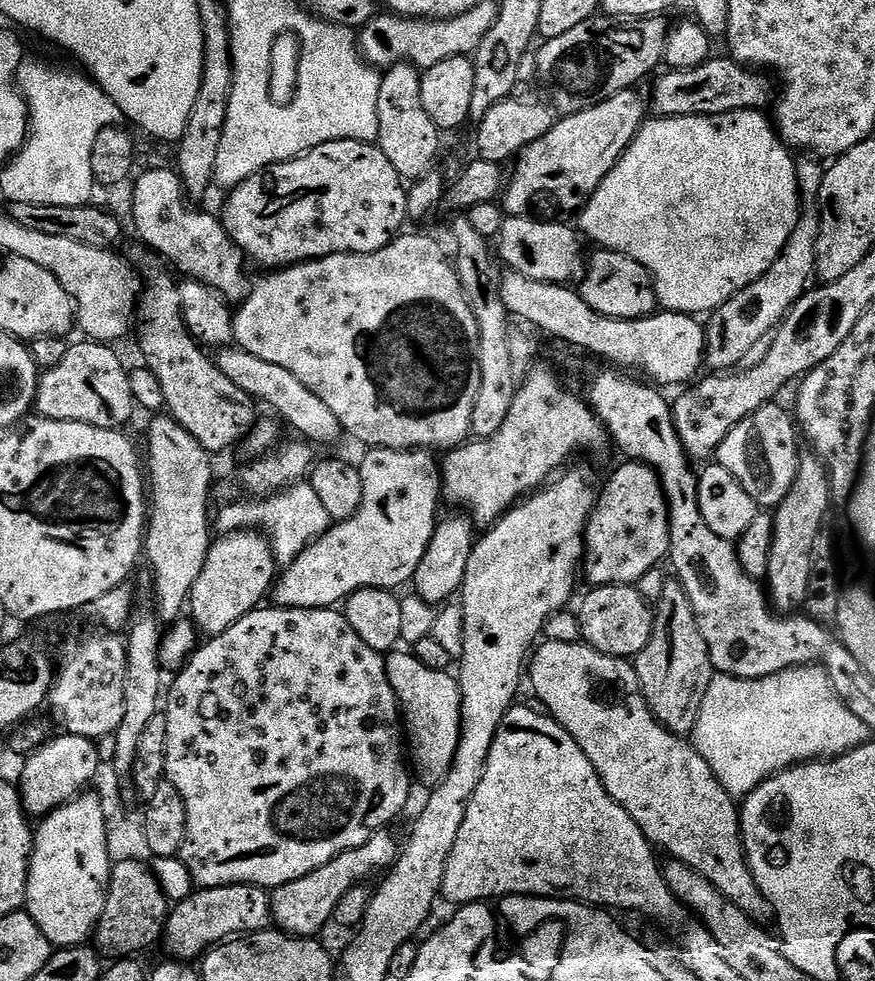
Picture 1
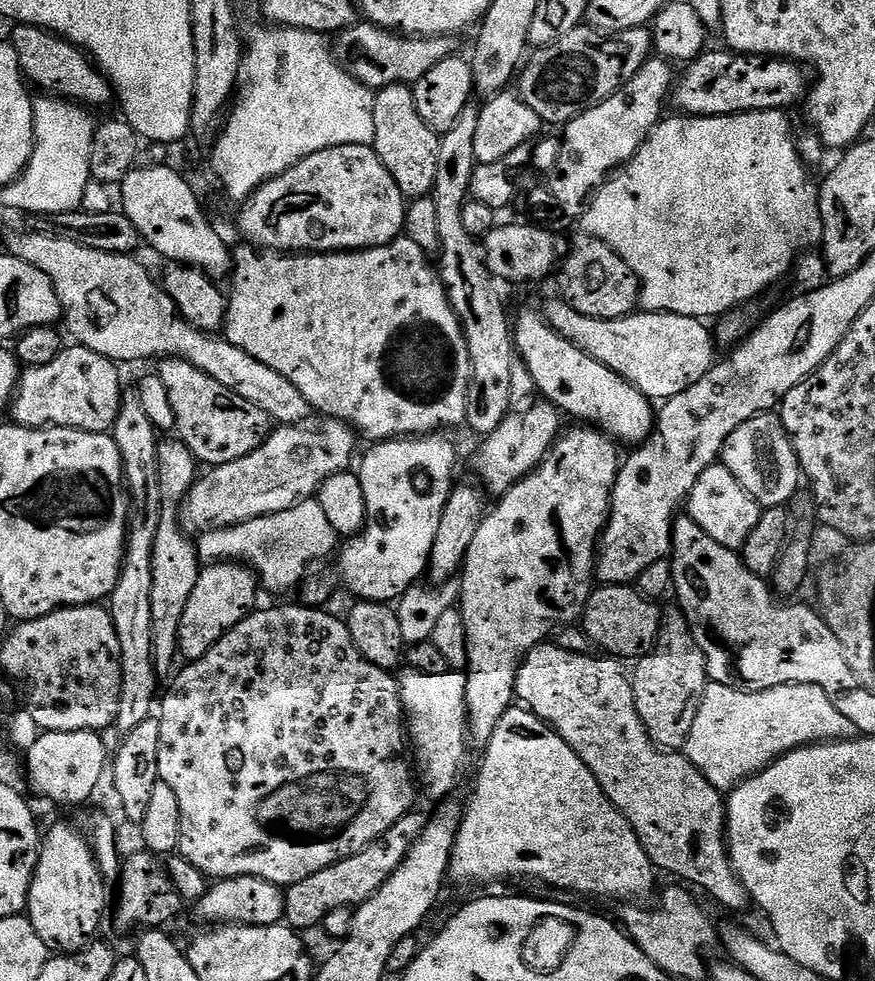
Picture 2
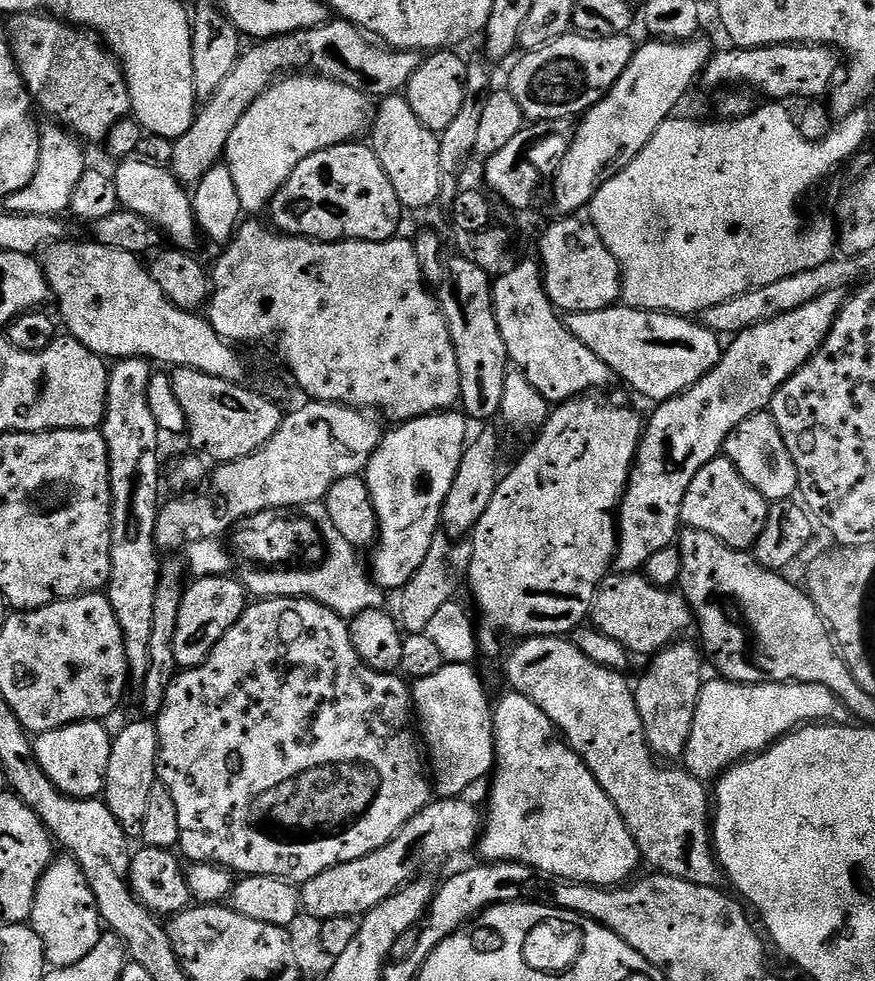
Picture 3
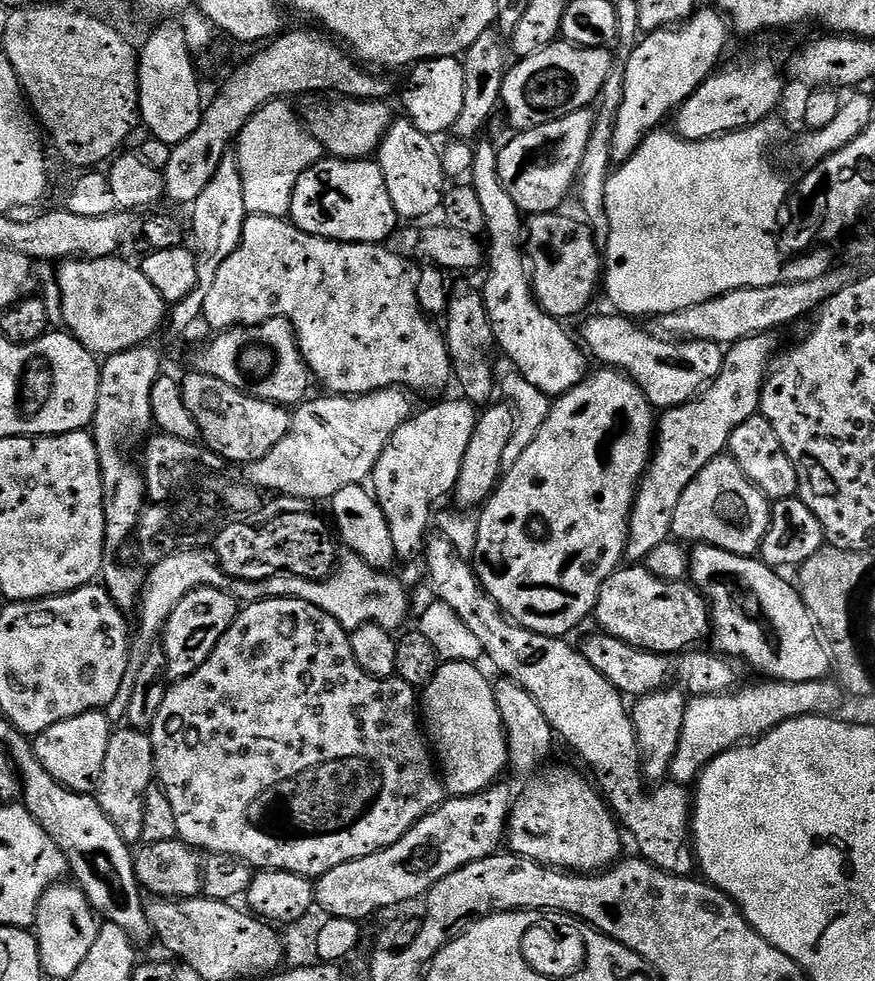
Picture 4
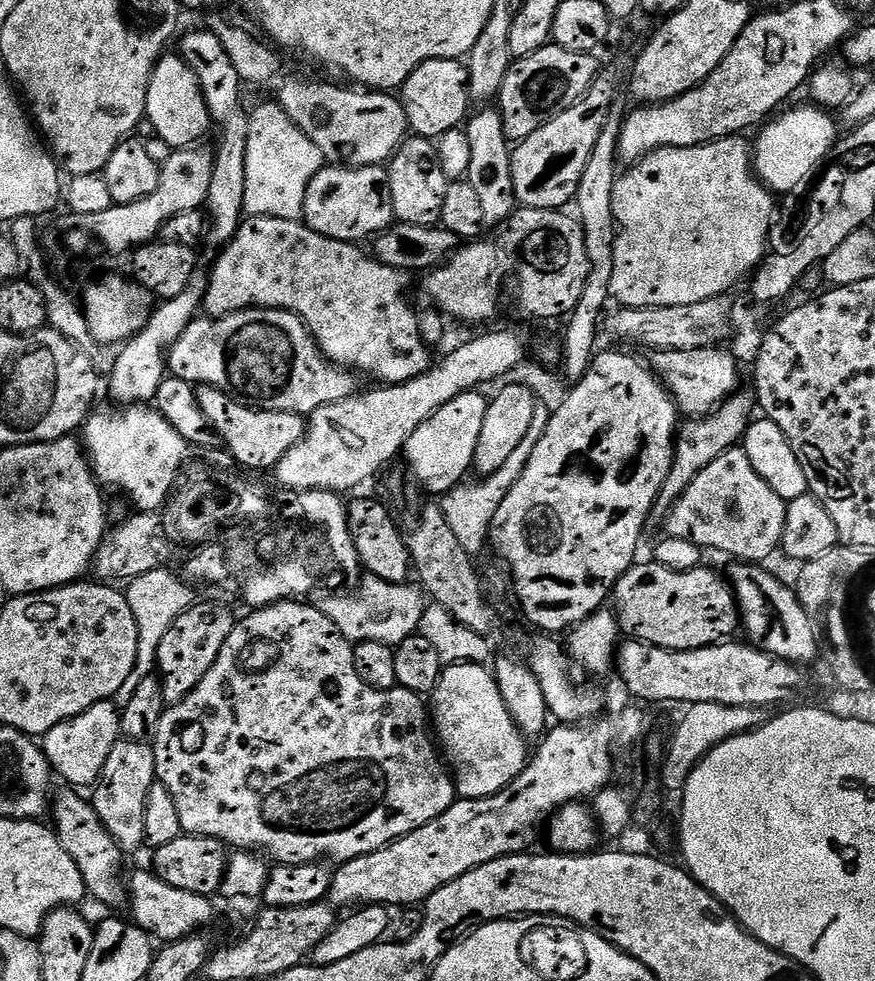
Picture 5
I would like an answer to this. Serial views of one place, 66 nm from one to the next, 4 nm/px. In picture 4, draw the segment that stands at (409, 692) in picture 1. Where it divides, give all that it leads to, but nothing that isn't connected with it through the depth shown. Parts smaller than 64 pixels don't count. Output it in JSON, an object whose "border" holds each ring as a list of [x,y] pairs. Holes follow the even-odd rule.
{"border":[[[441,663],[432,681],[422,690],[422,724],[442,773],[444,791],[452,798],[487,793],[501,779],[500,771],[510,764],[508,733],[504,731],[504,719],[496,701],[493,681],[488,681],[478,669],[476,664]]]}

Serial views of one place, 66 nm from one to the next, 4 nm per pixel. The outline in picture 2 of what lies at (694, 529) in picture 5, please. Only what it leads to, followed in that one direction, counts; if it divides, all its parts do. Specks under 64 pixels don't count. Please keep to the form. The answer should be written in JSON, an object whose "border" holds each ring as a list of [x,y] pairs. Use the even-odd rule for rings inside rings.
{"border":[[[720,462],[702,470],[698,482],[694,482],[692,492],[686,499],[687,515],[691,516],[694,522],[698,522],[698,526],[702,526],[702,530],[706,530],[706,534],[710,534],[714,542],[733,550],[743,549],[746,538],[750,538],[750,530],[758,526],[761,511],[762,505]]]}

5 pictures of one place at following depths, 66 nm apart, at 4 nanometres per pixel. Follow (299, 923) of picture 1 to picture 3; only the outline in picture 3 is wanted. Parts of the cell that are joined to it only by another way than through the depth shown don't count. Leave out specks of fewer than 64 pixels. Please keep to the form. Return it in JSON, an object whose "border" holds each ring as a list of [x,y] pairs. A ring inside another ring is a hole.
{"border":[[[464,798],[433,799],[422,811],[414,814],[414,818],[410,818],[410,822],[406,822],[406,826],[402,826],[400,833],[386,846],[382,846],[354,862],[335,864],[330,870],[310,878],[299,889],[303,911],[305,913],[308,911],[316,919],[316,922],[323,922],[330,918],[342,918],[343,916],[363,918],[370,910],[374,910],[374,906],[386,902],[386,898],[390,898],[401,888],[405,888],[407,884],[411,884],[413,880],[417,879],[423,873],[420,871],[427,864],[436,864],[439,860],[446,859],[447,856],[456,856],[459,852],[470,851],[471,848],[473,851],[477,847],[482,831],[482,812],[481,809],[479,812],[474,805],[467,804],[466,801],[467,799]]]}

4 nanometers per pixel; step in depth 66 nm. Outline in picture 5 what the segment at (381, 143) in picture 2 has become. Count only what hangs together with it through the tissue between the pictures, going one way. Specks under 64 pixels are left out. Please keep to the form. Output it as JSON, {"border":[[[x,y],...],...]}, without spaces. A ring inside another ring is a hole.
{"border":[[[409,135],[386,164],[392,214],[399,223],[435,225],[450,181],[443,174],[437,145],[427,136]]]}

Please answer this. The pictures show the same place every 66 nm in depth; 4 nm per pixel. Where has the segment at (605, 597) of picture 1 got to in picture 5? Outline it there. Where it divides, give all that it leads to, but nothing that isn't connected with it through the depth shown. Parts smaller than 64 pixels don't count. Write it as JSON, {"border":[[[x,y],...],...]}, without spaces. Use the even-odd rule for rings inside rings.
{"border":[[[637,562],[630,570],[626,570],[626,574],[622,574],[622,578],[618,578],[610,597],[610,608],[616,617],[616,625],[627,639],[641,640],[650,646],[666,650],[698,650],[721,643],[725,638],[731,637],[728,635],[738,628],[735,595],[731,587],[721,580],[707,566],[675,572],[655,562]]]}

